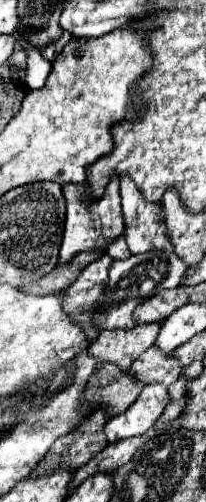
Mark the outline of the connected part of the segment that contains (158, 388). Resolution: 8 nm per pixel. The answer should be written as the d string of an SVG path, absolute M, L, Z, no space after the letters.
M161 382L147 384L139 398L121 414L109 418L105 424L107 442L117 442L121 438L131 438L147 432L157 418L163 414L165 406L171 402L167 386Z

